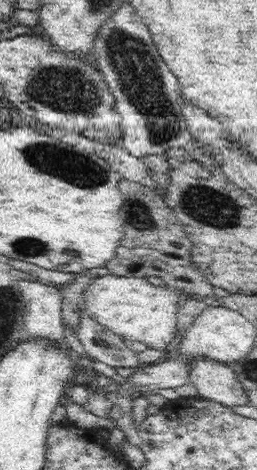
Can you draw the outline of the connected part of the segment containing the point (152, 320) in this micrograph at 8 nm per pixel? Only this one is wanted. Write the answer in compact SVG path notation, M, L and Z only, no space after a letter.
M112 272L97 278L87 292L87 313L91 314L103 326L119 333L125 338L139 340L148 347L164 350L165 346L175 340L175 330L178 324L178 314L181 304L192 298L197 302L204 302L208 306L220 306L220 298L205 298L188 293L183 289L171 287L167 283L163 286L149 282L145 277L123 276Z

